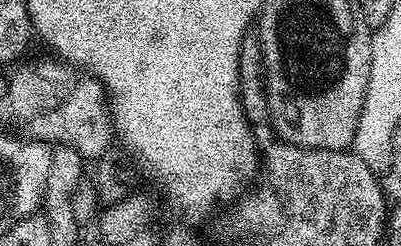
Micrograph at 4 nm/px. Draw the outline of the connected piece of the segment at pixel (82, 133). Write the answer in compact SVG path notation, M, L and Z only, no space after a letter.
M84 76L73 85L72 94L58 104L58 108L50 108L50 112L42 112L38 116L27 119L27 137L34 142L42 142L51 148L69 146L74 148L86 160L95 160L107 154L114 142L112 115L108 104L108 95L98 79Z

